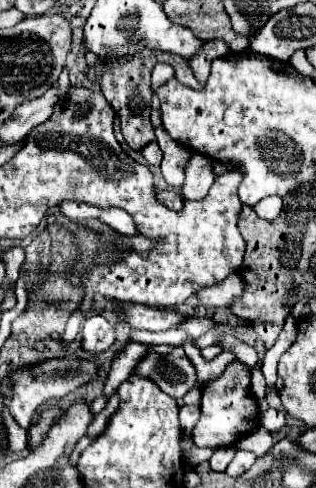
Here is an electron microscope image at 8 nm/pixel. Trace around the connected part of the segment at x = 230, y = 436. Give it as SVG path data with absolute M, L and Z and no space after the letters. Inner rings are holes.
M234 359L218 379L208 381L202 387L200 407L202 407L202 415L192 433L194 443L198 447L210 447L210 449L236 445L244 435L248 435L260 425L258 401L250 389L250 369L238 359Z

